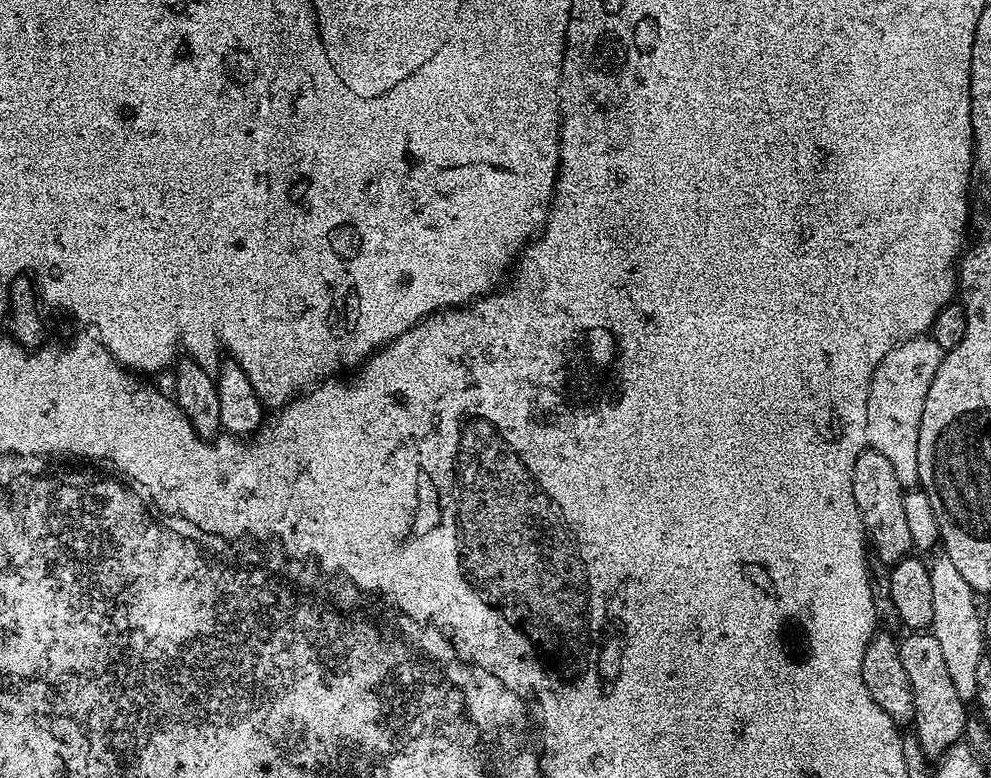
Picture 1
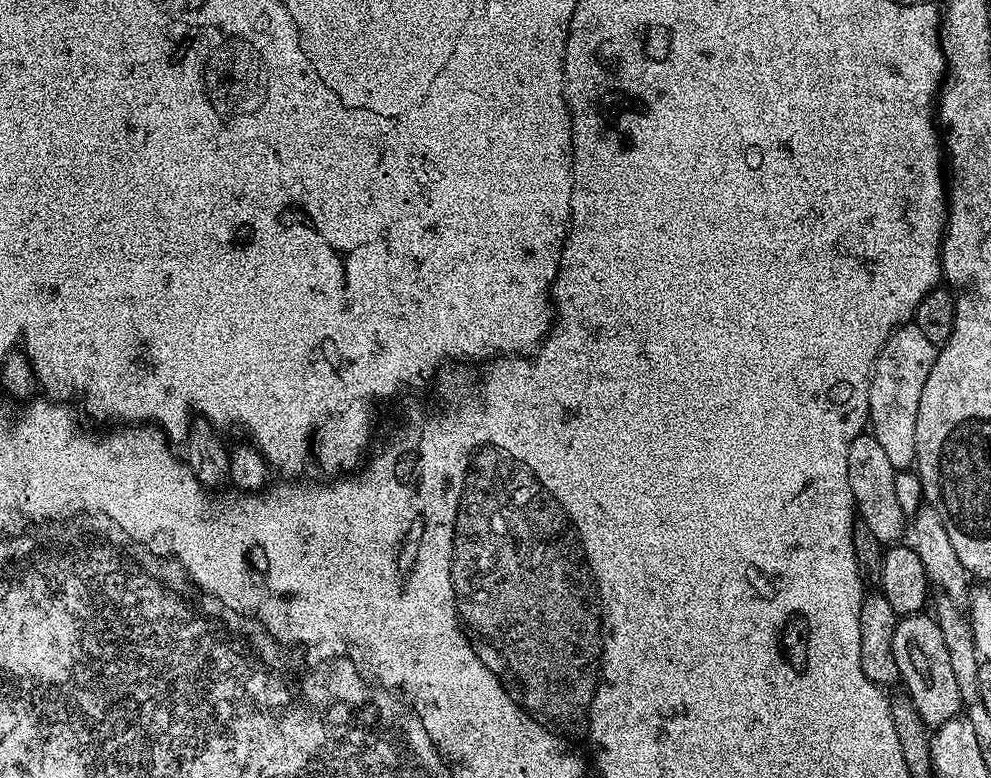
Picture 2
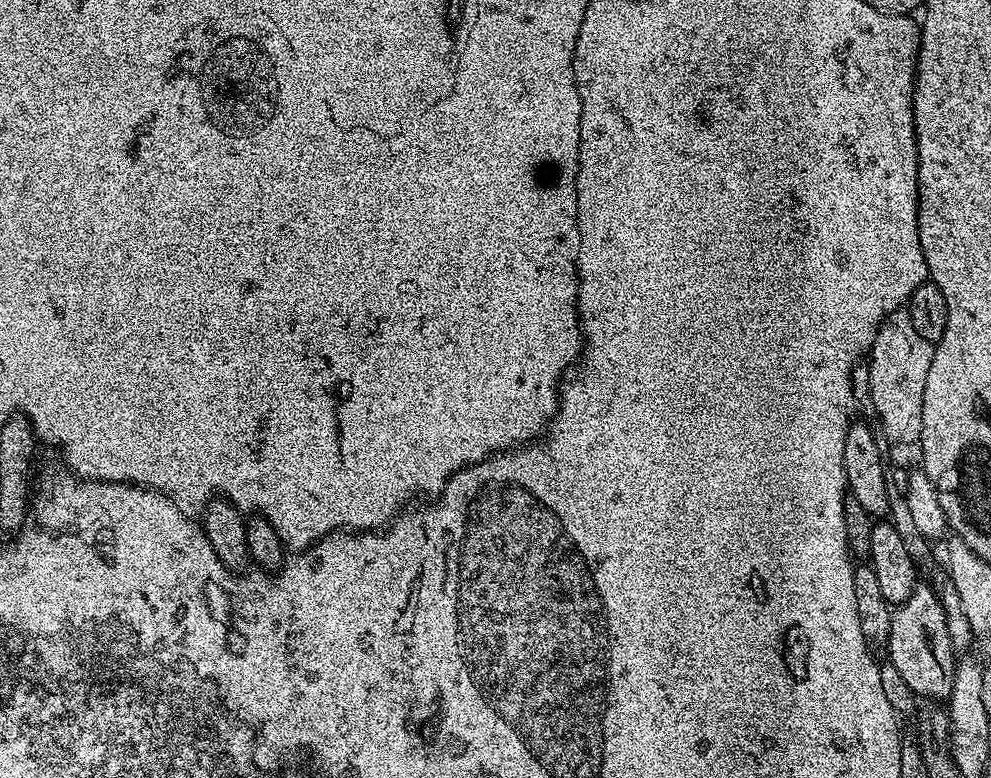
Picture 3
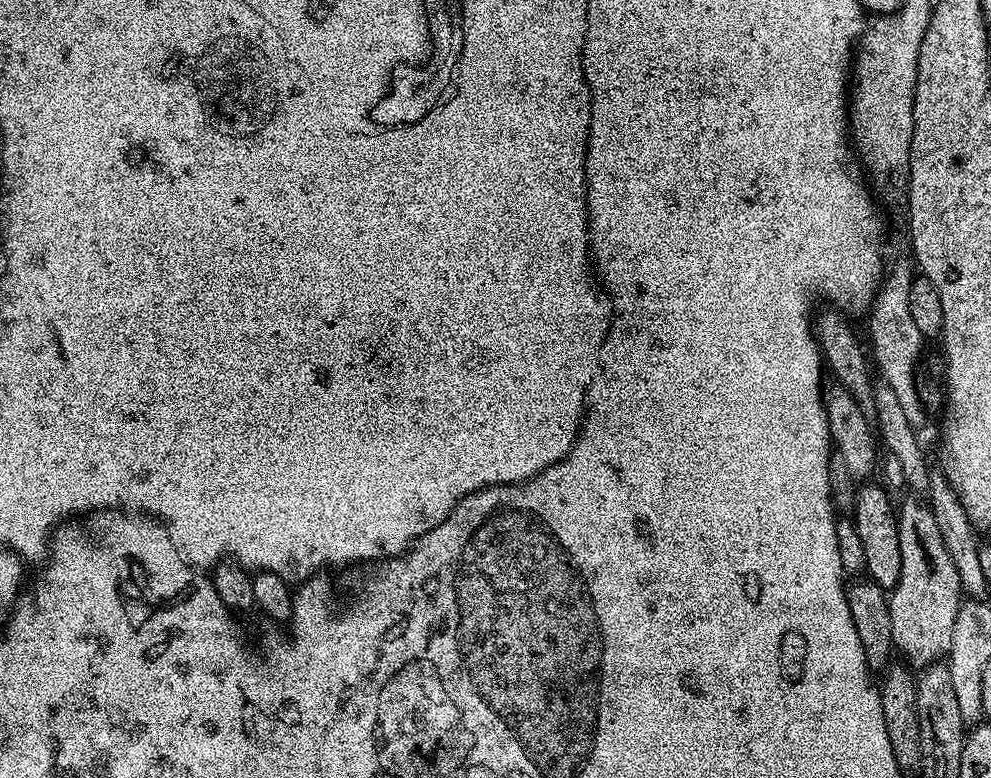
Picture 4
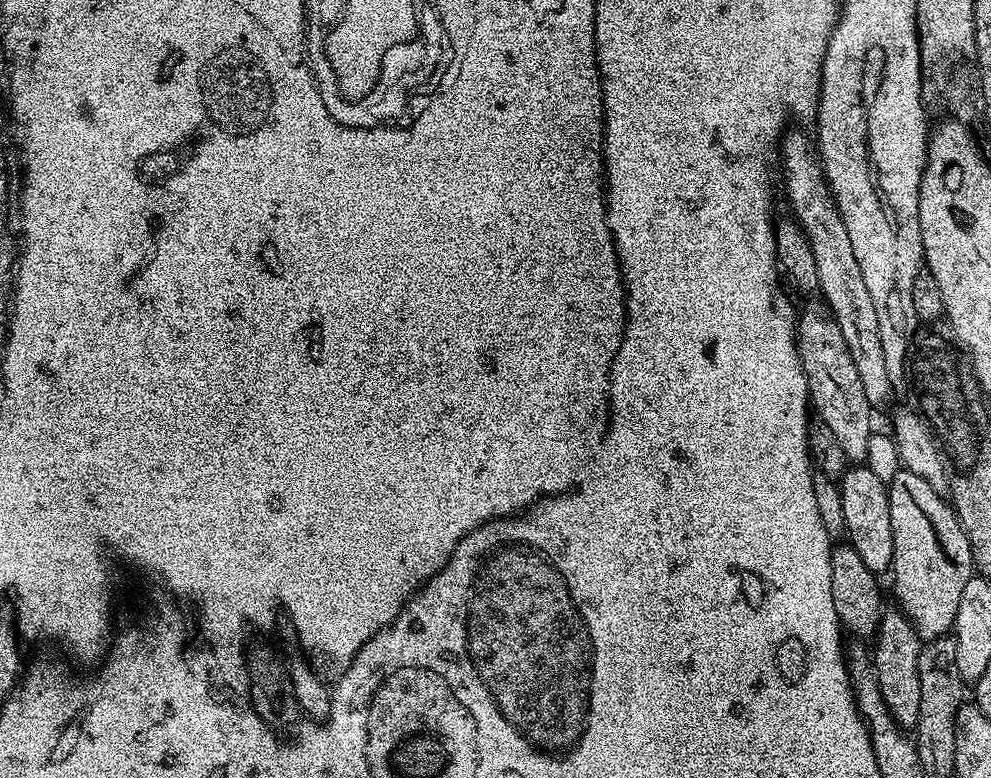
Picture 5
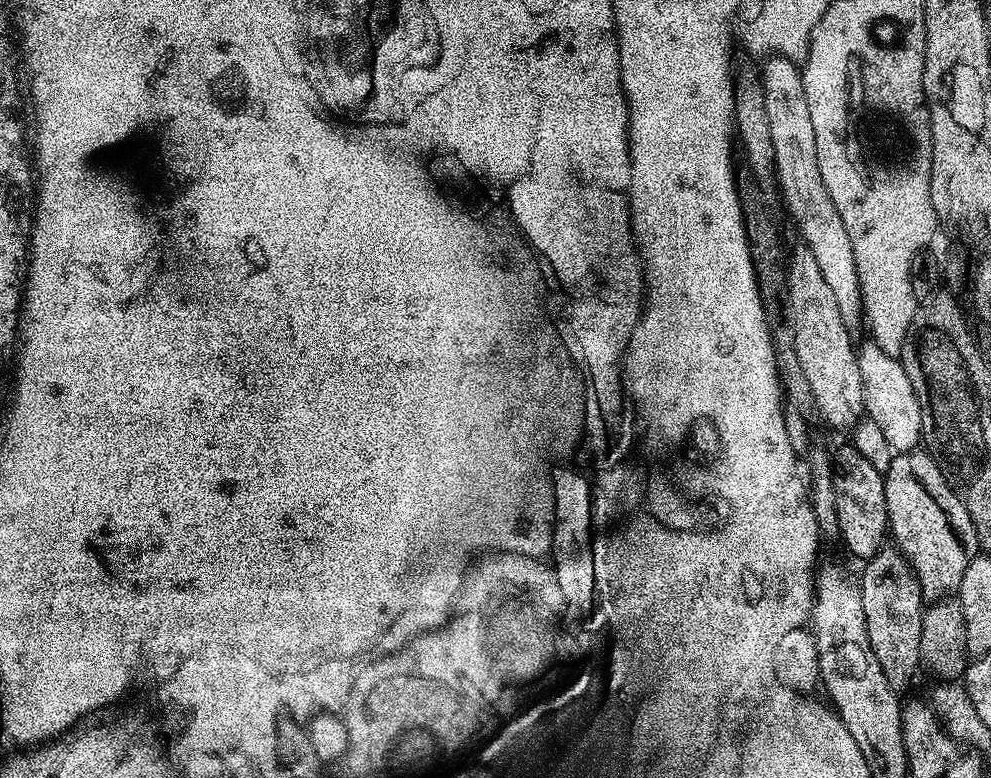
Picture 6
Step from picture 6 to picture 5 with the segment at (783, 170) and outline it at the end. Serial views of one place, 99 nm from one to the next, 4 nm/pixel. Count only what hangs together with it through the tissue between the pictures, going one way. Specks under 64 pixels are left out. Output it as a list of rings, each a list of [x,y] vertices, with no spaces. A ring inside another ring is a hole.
[[[788,130],[782,137],[778,156],[784,159],[784,190],[792,203],[791,215],[813,250],[819,293],[828,302],[827,311],[838,322],[842,338],[846,338],[846,350],[850,350],[850,358],[854,358],[854,367],[858,370],[858,378],[862,378],[866,398],[873,409],[880,410],[891,398],[894,382],[890,374],[886,374],[886,354],[882,351],[882,333],[878,330],[878,310],[874,310],[874,298],[870,298],[870,290],[866,290],[866,282],[862,282],[862,270],[858,266],[858,258],[854,258],[854,246],[850,246],[850,234],[846,234],[842,214],[828,186],[828,179],[824,177],[824,169],[820,167],[817,149],[804,133]]]

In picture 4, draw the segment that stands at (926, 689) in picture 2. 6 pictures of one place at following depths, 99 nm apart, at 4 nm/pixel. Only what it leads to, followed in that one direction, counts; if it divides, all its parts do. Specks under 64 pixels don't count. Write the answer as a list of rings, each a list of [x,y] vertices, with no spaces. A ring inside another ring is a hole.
[[[908,500],[904,505],[899,505],[898,519],[900,521],[898,542],[902,546],[902,574],[887,597],[894,648],[897,653],[901,652],[905,656],[901,657],[909,665],[927,666],[943,661],[948,655],[954,638],[954,622],[958,618],[958,610],[962,603],[962,589],[958,569],[954,566],[954,558],[950,558],[950,550],[942,540],[942,530],[938,528],[931,507],[927,503],[919,504],[916,500]]]

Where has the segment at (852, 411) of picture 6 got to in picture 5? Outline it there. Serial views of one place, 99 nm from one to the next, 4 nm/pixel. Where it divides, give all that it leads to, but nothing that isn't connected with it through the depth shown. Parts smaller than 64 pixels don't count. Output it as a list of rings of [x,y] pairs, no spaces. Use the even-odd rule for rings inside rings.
[[[823,307],[820,308],[801,311],[796,325],[796,349],[806,374],[808,398],[815,415],[830,426],[842,450],[846,450],[848,461],[864,462],[868,459],[874,433],[874,409],[862,390],[862,378],[858,378],[854,358],[850,358],[850,350],[846,350],[846,338],[842,338],[838,322]]]

